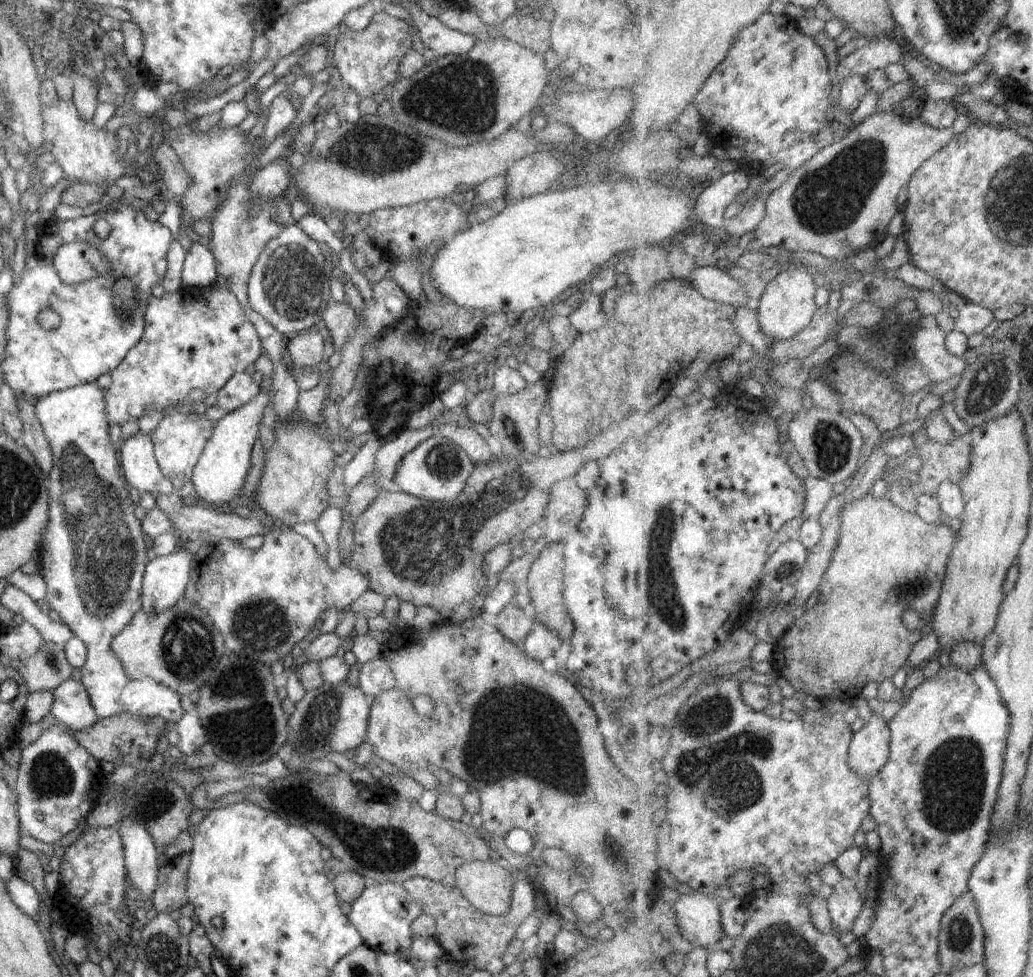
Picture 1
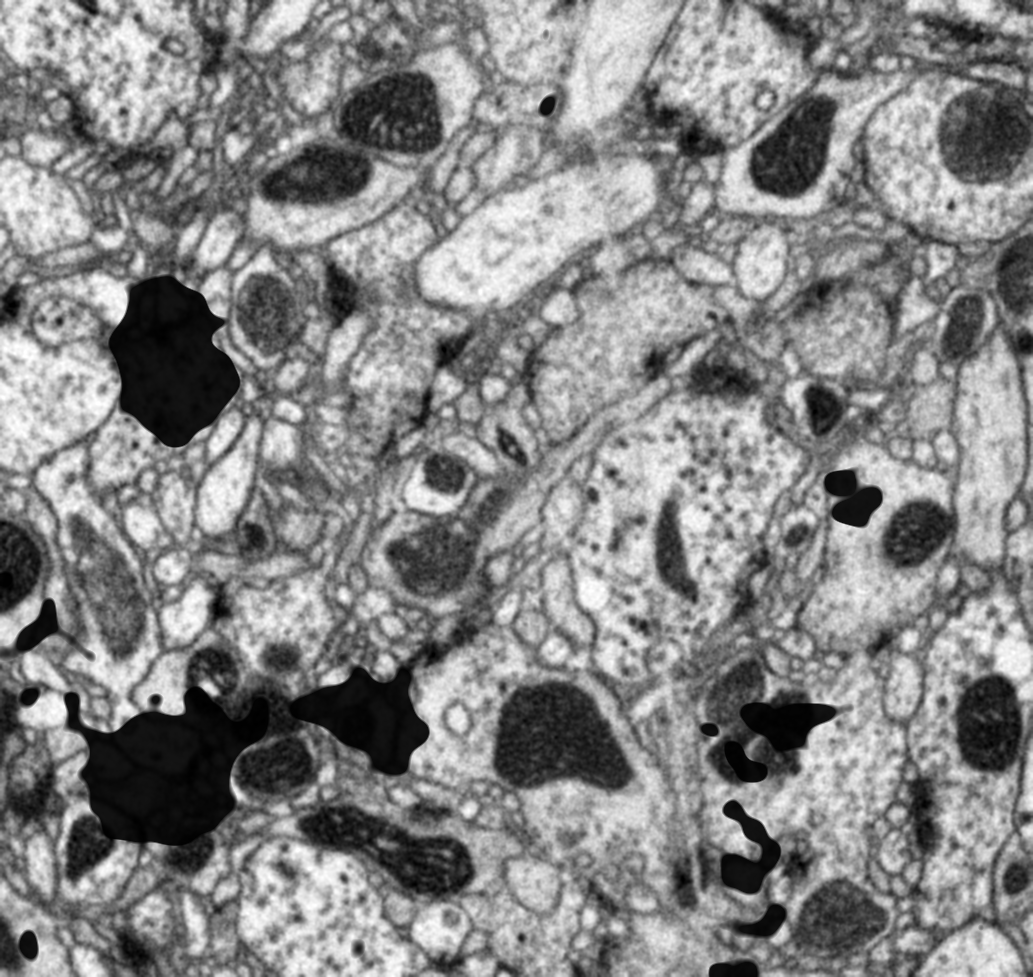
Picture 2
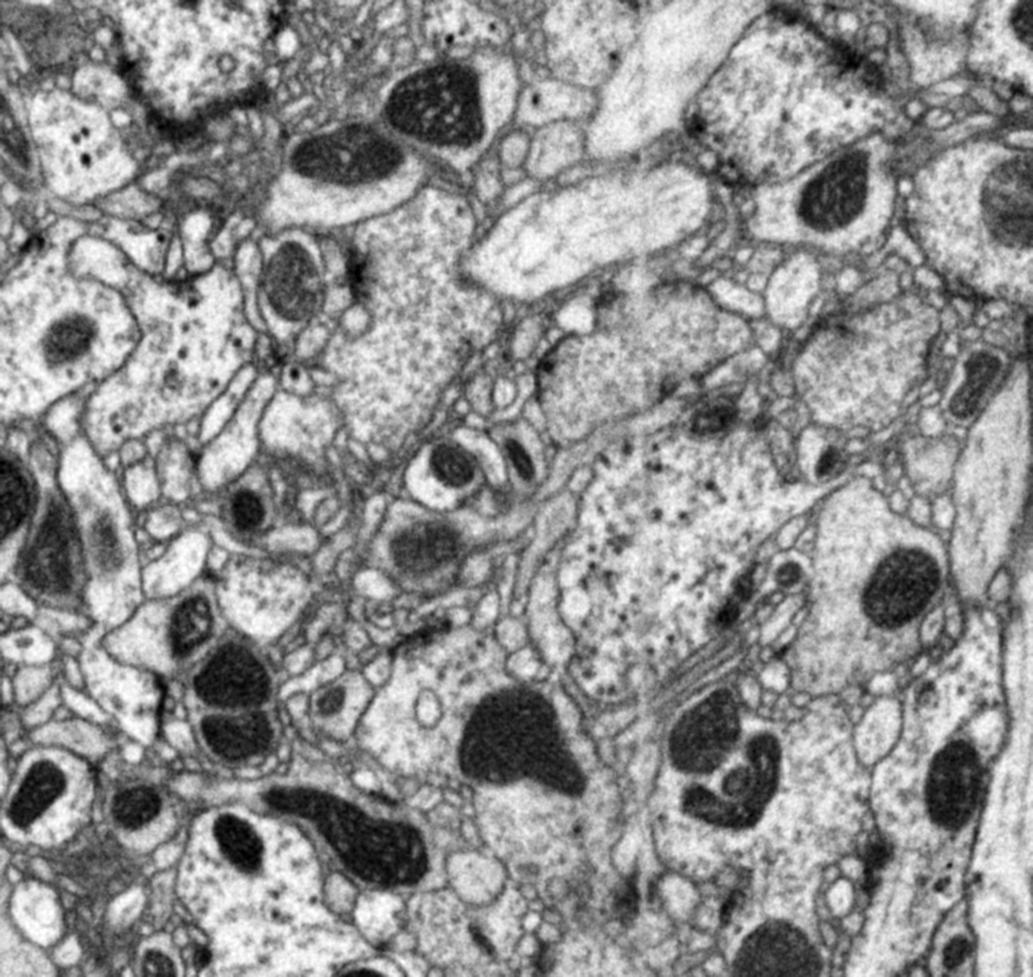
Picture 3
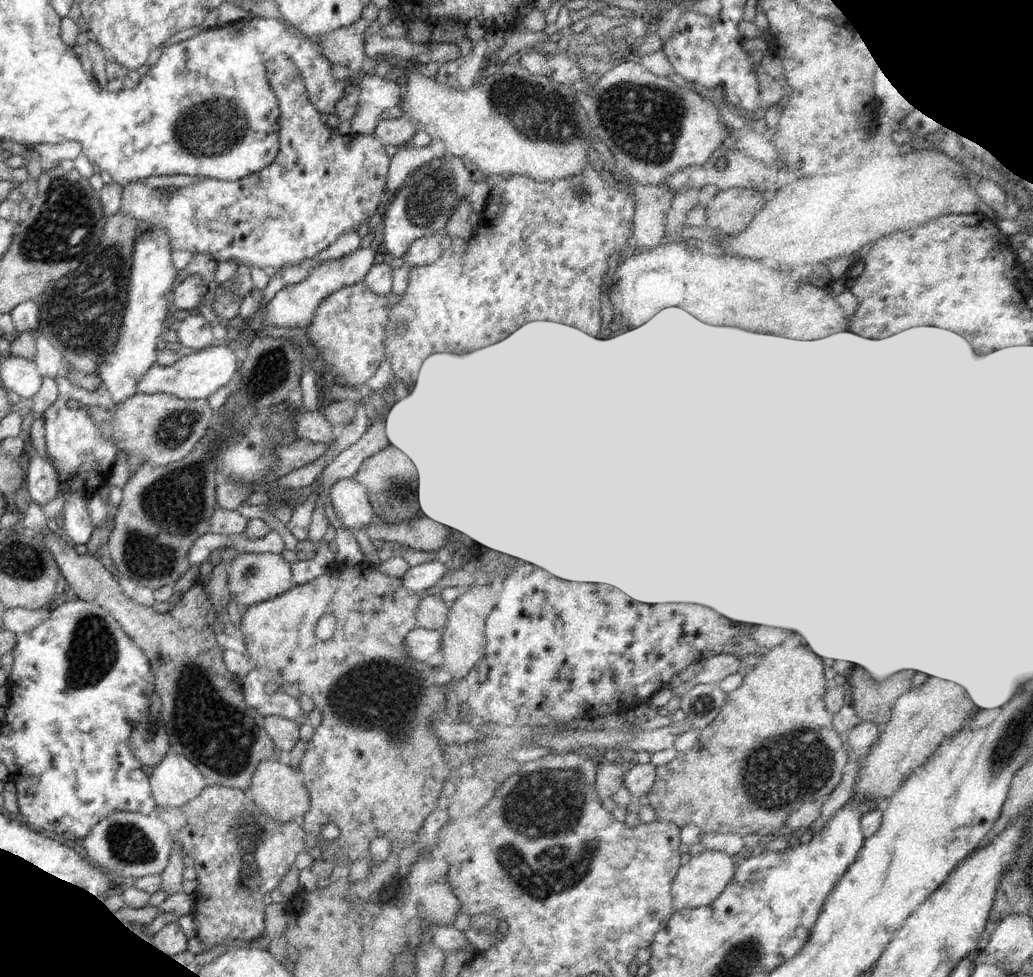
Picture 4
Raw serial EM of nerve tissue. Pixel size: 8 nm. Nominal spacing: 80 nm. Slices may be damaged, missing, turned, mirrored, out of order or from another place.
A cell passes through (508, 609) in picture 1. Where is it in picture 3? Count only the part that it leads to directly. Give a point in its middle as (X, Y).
(511, 632)

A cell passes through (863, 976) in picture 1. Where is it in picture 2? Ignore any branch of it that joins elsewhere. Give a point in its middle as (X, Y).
(916, 940)

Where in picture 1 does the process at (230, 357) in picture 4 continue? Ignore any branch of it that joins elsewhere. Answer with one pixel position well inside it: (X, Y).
(165, 578)

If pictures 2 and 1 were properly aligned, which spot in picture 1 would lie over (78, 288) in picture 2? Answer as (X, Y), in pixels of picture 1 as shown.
(109, 231)

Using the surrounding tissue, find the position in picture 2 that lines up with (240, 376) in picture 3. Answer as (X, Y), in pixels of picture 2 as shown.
(227, 414)

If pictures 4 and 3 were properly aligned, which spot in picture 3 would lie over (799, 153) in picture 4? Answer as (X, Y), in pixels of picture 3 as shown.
(582, 55)

